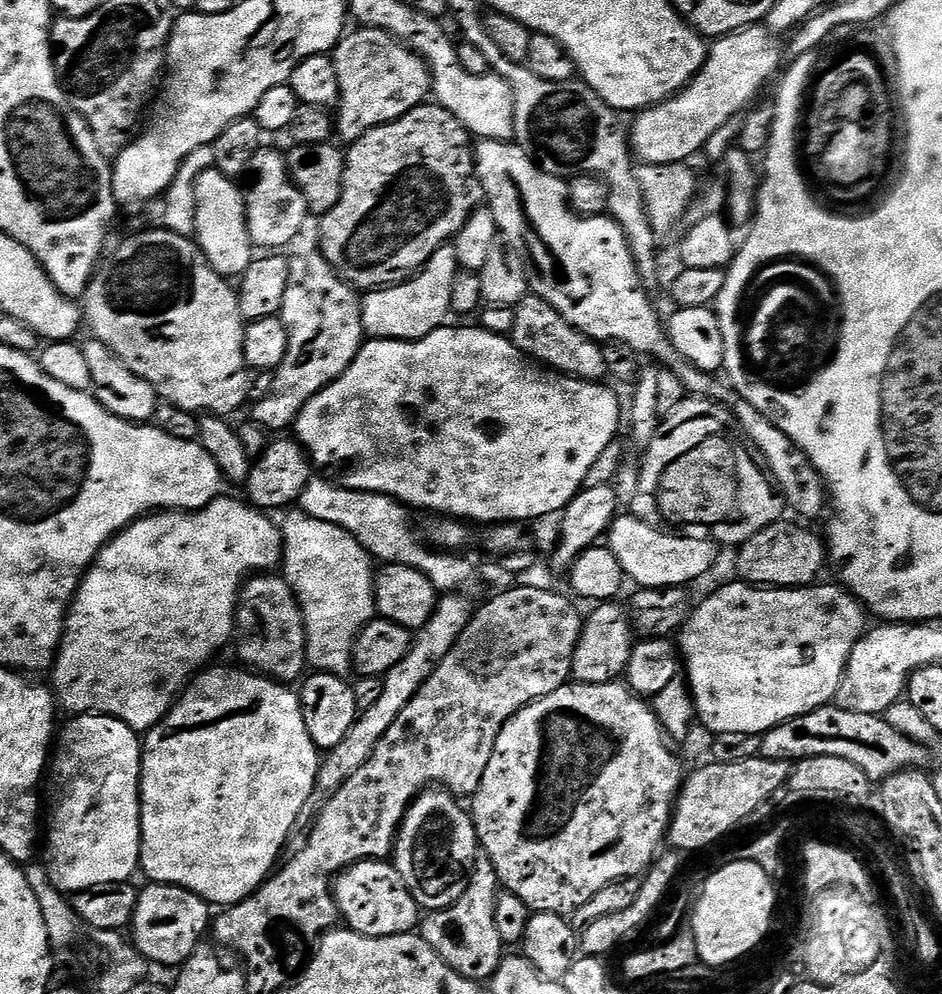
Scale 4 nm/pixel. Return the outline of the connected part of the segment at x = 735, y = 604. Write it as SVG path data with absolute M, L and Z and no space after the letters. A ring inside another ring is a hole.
M737 582L701 599L697 608L695 605L679 633L678 651L686 669L688 687L692 689L697 721L704 723L709 733L760 736L775 724L835 701L846 662L866 631L866 612L851 592L835 583L823 584L806 588L761 588Z

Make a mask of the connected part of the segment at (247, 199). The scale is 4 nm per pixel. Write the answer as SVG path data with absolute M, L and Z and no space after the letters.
M261 146L254 154L248 167L250 176L253 176L252 185L244 192L244 209L248 215L248 229L253 245L260 250L284 250L284 247L304 228L304 223L310 220L308 203L302 190L292 181L292 174L288 170L288 161L285 153L275 152L268 146Z

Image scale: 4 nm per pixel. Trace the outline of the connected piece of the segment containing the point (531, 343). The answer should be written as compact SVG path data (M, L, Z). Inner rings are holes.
M529 294L521 304L516 305L516 317L510 333L510 339L517 348L531 356L537 362L562 372L566 376L577 376L580 380L603 381L606 376L604 349L597 341L570 326L542 297Z

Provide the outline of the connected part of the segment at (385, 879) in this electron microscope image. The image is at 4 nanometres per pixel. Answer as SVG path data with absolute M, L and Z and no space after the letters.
M387 859L360 860L344 869L334 881L334 895L343 923L363 936L386 938L416 932L422 919L419 902L410 894L406 882L402 882L395 863Z

